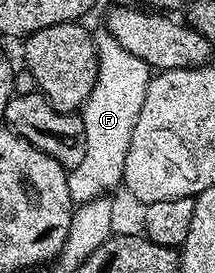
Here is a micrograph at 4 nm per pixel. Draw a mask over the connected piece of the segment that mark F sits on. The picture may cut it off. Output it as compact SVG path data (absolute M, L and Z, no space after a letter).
M102 30L94 37L98 49L98 72L91 97L82 108L85 154L80 166L68 174L69 194L76 204L103 197L121 183L132 130L152 79L150 66L115 42L114 36Z

